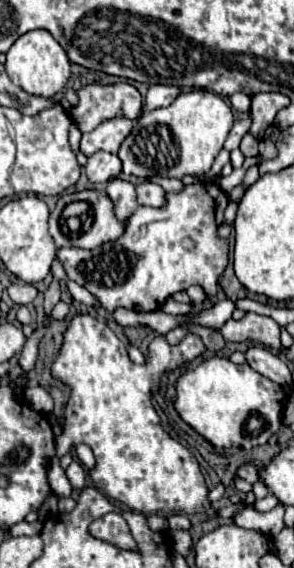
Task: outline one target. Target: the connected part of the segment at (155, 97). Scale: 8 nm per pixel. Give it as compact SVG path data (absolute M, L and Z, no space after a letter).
M154 84L148 88L148 94L144 98L146 110L158 110L166 108L174 102L174 98L180 94L180 88L176 86L164 86L164 84Z

